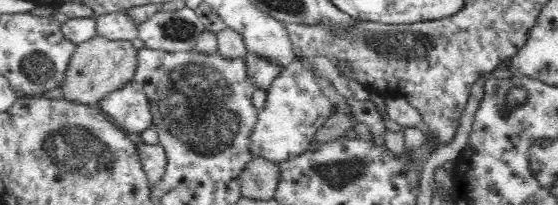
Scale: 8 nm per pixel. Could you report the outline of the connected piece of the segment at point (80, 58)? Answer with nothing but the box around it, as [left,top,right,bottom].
[58,35,136,106]

